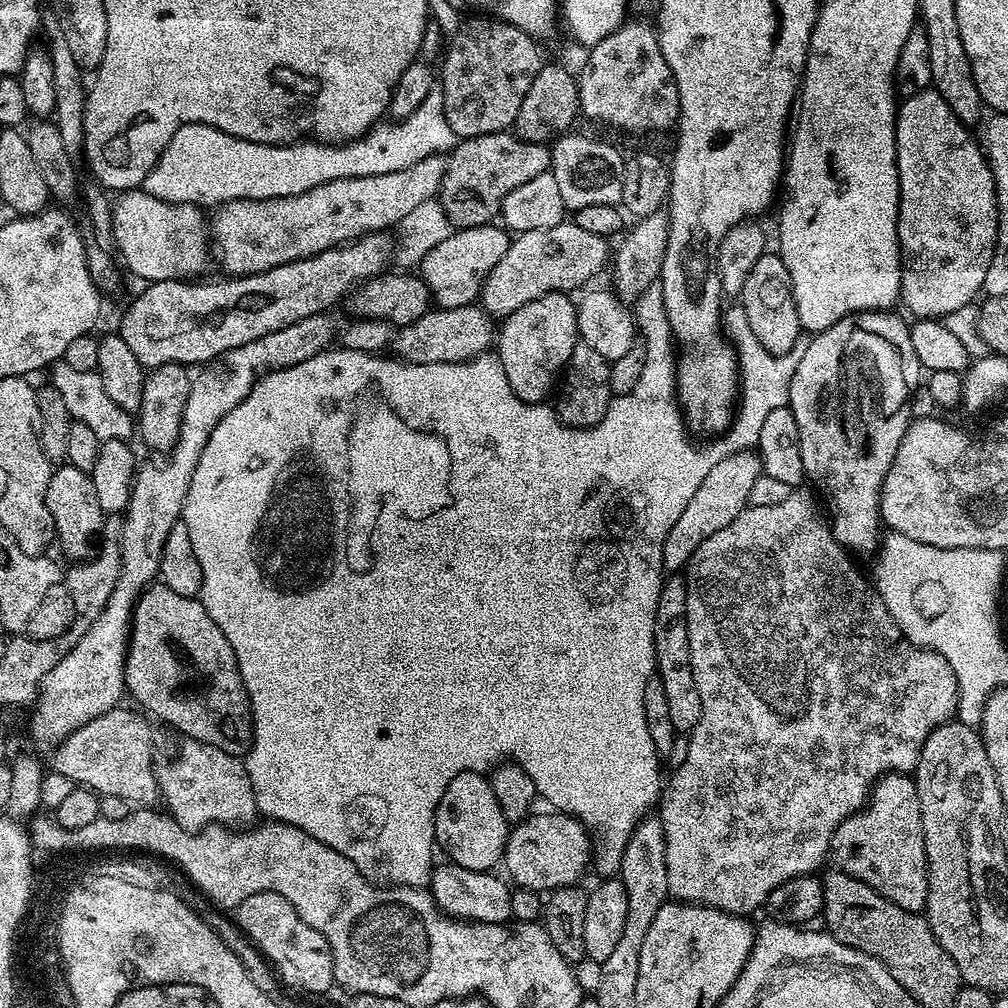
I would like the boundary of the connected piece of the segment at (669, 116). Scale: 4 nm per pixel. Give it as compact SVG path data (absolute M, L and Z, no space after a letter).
M625 22L587 53L584 73L579 73L580 111L583 119L609 124L620 132L644 136L647 132L675 129L680 119L678 86L666 58L662 58L656 29L651 23Z

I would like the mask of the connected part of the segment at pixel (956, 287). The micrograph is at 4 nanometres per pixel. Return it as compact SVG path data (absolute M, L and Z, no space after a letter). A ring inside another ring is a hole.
M933 87L928 88L924 92L919 92L913 96L907 97L899 105L898 111L896 113L896 169L898 170L898 178L900 179L900 205L898 206L898 242L900 243L900 258L902 261L902 267L900 269L900 300L902 304L905 304L910 311L913 312L913 317L922 320L935 320L937 318L943 318L954 314L954 310L960 309L962 306L973 303L977 298L976 295L981 295L984 283L986 282L986 270L990 270L992 265L992 259L996 253L996 239L998 238L998 208L996 206L996 183L994 182L994 174L992 173L992 168L988 165L988 158L985 149L982 147L981 141L976 140L971 136L969 125L961 122L960 119L954 114L954 110L950 110L950 106L946 106L946 98L942 98L942 94L938 94L936 89Z

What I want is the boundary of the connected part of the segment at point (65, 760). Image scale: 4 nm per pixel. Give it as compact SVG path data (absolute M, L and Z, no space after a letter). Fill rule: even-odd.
M124 707L111 708L55 745L51 749L50 768L66 774L73 785L90 788L100 796L117 796L132 806L152 806L158 800L156 768L152 764L152 755L156 752L153 721L139 711L131 712Z

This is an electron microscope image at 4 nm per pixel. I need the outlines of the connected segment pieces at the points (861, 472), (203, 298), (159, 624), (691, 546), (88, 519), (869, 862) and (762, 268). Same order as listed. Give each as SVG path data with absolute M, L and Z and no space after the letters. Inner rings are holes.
M881 310L878 312L854 312L852 315L834 322L822 332L815 333L811 337L809 344L803 345L804 353L798 362L798 370L794 370L792 381L790 382L790 394L788 395L787 407L791 408L794 414L794 422L798 422L798 442L800 443L800 461L804 467L805 477L828 499L828 508L832 511L830 515L830 527L834 538L840 543L841 549L849 553L856 552L875 553L878 543L882 538L882 521L880 518L880 491L882 482L894 462L894 454L898 454L898 446L906 434L910 423L909 400L915 394L916 388L922 384L922 369L918 362L918 354L914 354L914 342L909 325L903 324L896 317L897 313L892 310Z
M387 231L369 232L358 240L320 252L317 256L295 260L253 276L220 278L224 280L212 280L209 284L196 284L200 282L188 280L151 281L145 287L148 289L125 310L118 334L122 342L126 342L130 350L134 350L134 358L138 358L145 369L151 370L163 364L207 365L225 352L246 346L246 342L269 336L274 330L282 330L302 318L335 309L336 303L339 300L341 303L359 284L374 279L389 267L394 256L394 243L388 235Z
M162 582L144 589L136 600L136 609L132 611L132 631L128 638L128 657L124 663L124 686L127 695L133 696L149 717L177 728L181 737L209 744L238 757L243 757L252 746L252 711L242 674L238 670L238 658L230 642L226 642L226 634L218 630L218 622L206 614L206 606L202 606L195 596L174 594L174 590Z
M753 449L732 452L725 459L714 464L705 481L698 486L698 491L690 498L690 503L683 510L678 522L674 522L670 534L662 538L661 550L663 562L661 567L668 574L679 573L688 563L697 546L712 534L724 530L734 518L746 508L754 482L762 474L759 455Z
M67 462L59 465L46 486L46 510L50 510L55 543L60 543L69 561L89 560L98 547L98 537L106 523L106 513L98 506L98 494L94 494L91 475Z
M889 772L887 776L880 777L873 786L872 793L868 795L867 804L859 812L843 820L838 830L834 830L830 856L831 859L836 859L835 867L839 871L866 882L866 886L870 886L890 902L902 906L902 910L923 913L928 906L928 859L915 779L902 772Z
M765 251L764 256L758 258L758 262L754 262L750 275L746 278L746 286L742 286L740 291L738 304L746 314L746 322L750 322L750 330L754 332L754 338L762 346L766 346L766 350L770 350L770 354L781 356L801 343L802 329L798 318L798 310L794 306L794 294L790 286L790 270L786 270L786 262L782 262L782 258L775 251Z

